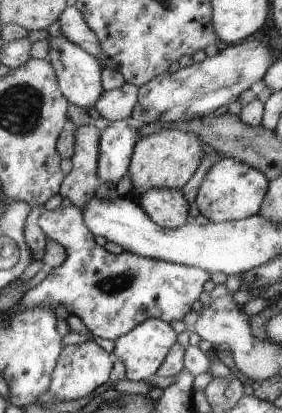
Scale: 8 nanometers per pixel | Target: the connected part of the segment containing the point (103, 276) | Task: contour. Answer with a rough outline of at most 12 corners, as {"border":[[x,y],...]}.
{"border":[[74,204],[37,224],[64,264],[17,310],[61,304],[89,336],[117,341],[184,320],[212,276],[118,254]]}

